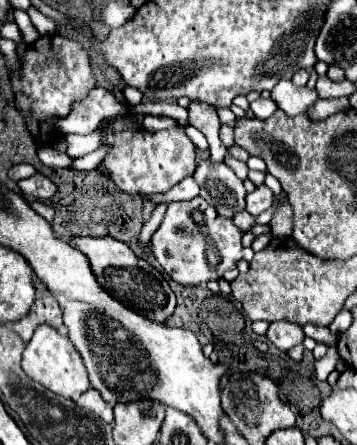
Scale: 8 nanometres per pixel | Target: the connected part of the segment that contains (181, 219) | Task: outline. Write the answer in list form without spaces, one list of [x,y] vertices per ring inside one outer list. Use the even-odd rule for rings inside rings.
[[[197,196],[190,202],[170,202],[162,224],[154,232],[150,244],[152,254],[172,276],[172,280],[184,286],[196,286],[208,280],[218,280],[228,268],[234,268],[242,260],[242,232],[230,218],[224,218],[210,204]]]

